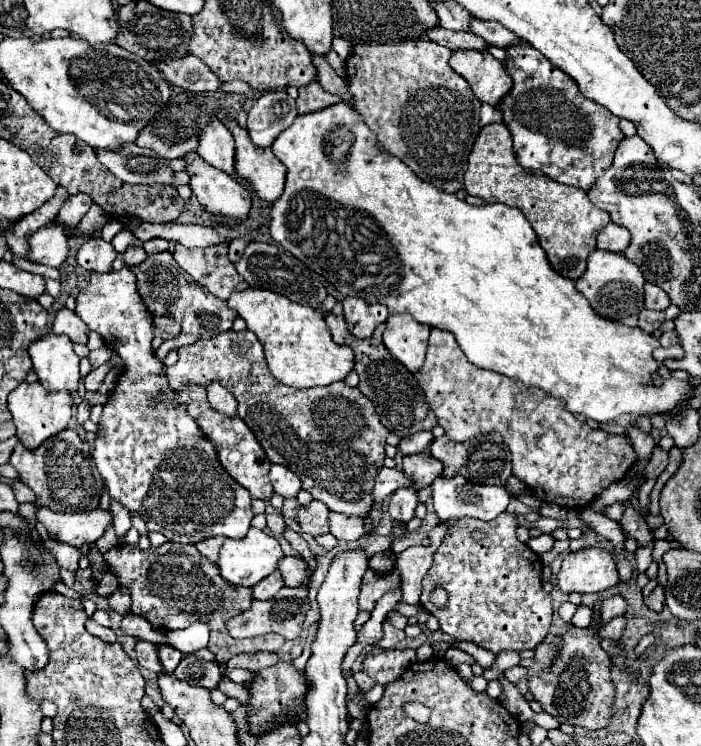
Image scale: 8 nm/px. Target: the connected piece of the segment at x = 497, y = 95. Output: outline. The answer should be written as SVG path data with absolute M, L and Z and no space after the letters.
M476 50L452 52L450 66L454 72L468 80L480 102L498 106L498 102L512 88L512 78L504 72L502 62L496 60L490 52Z

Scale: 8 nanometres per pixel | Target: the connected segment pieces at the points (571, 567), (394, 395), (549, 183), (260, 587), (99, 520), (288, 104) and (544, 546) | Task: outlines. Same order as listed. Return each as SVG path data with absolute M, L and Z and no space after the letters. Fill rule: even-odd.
M584 548L570 552L562 570L556 576L556 586L564 592L604 592L618 584L616 562L610 550L606 548Z
M328 314L326 318L326 324L332 332L332 338L336 344L346 344L354 350L354 372L358 372L360 376L360 392L366 396L366 398L374 398L374 404L376 404L376 414L380 416L382 424L398 434L398 436L408 436L408 434L414 434L414 432L422 432L422 430L432 430L438 420L434 416L434 412L430 410L428 402L424 400L424 394L420 392L420 386L416 384L416 378L414 374L402 366L390 352L388 348L384 346L382 342L382 332L384 332L384 324L380 328L376 328L372 340L356 340L348 328L346 328L346 320L344 316L334 316L334 314Z
M500 122L488 124L480 130L468 158L464 188L468 194L480 196L486 202L502 202L518 208L532 224L550 266L560 276L570 280L576 280L584 274L586 258L596 250L596 236L610 222L608 212L596 208L584 190L558 184L542 172L528 172L520 168L520 164L514 160L512 136Z
M272 572L260 584L252 586L252 596L256 600L268 600L268 598L274 598L282 586L284 586L284 582L280 580L280 572Z
M50 508L38 510L38 522L46 526L46 530L56 536L56 540L72 544L72 546L88 546L102 538L108 526L112 526L114 518L110 510L86 510L86 512L54 512Z
M270 90L264 92L270 98L258 98L252 110L248 112L248 132L250 138L256 146L272 146L272 140L286 130L294 118L298 116L296 112L296 102L288 96L286 90Z
M542 534L542 536L538 536L538 538L530 538L526 544L528 544L536 554L544 554L544 552L548 552L548 550L552 548L554 538L552 538L550 534Z

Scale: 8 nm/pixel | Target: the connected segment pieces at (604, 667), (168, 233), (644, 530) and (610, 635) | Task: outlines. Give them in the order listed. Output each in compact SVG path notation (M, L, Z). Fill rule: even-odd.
M572 626L562 636L562 644L550 670L528 678L528 688L542 710L554 716L560 724L582 726L586 730L600 730L610 724L614 716L616 688L610 678L610 658L600 646L600 636L588 628Z
M142 222L140 226L130 228L130 232L140 242L146 242L146 240L152 240L152 238L164 238L168 242L176 242L176 244L182 244L186 248L208 248L208 246L218 246L218 244L230 244L228 238L220 236L214 228L198 226L198 224Z
M626 500L622 504L624 504L624 514L622 514L620 524L624 526L624 532L628 536L632 536L640 546L648 544L652 540L652 534L644 522L644 516L634 508L634 504L630 500Z
M622 616L613 618L606 626L599 629L599 634L611 640L619 641L626 626L626 619Z

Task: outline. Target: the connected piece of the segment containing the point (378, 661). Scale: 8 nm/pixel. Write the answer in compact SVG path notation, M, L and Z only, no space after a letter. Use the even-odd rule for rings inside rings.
M374 650L364 658L364 672L382 686L398 680L410 664L416 662L416 650Z

